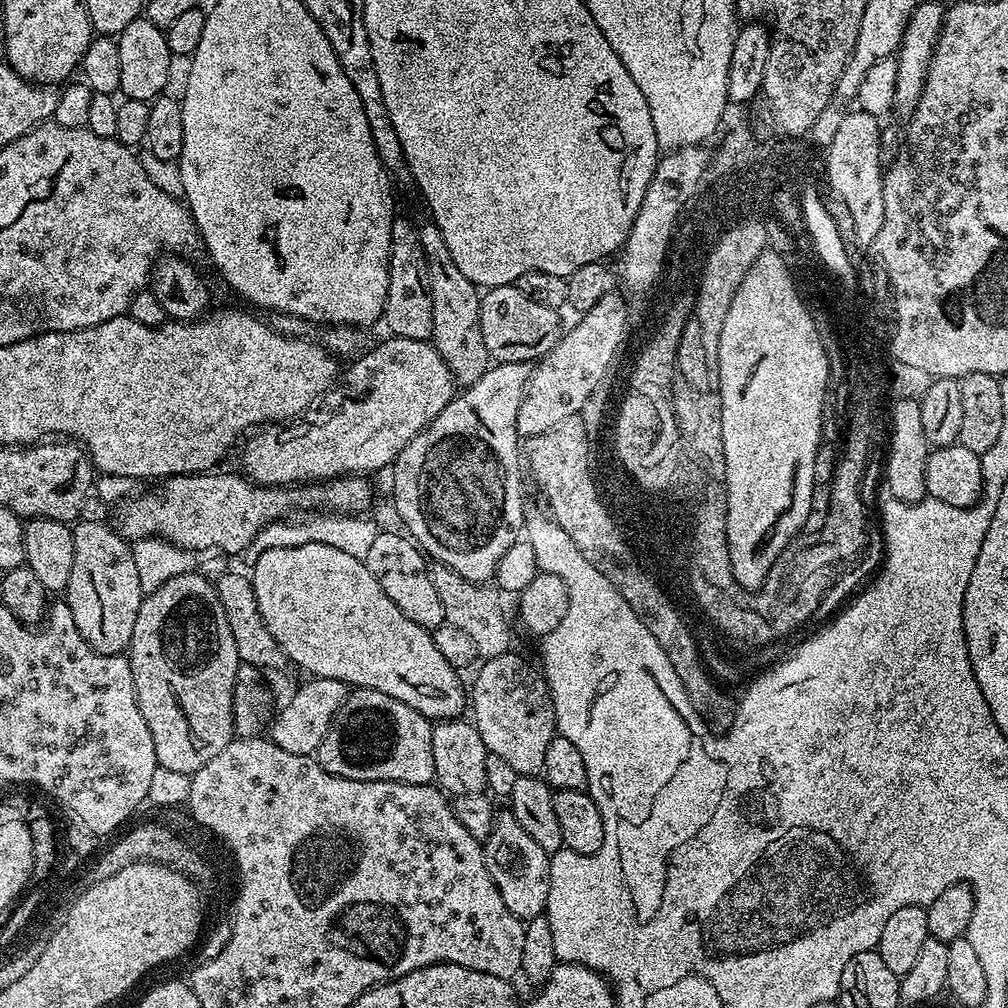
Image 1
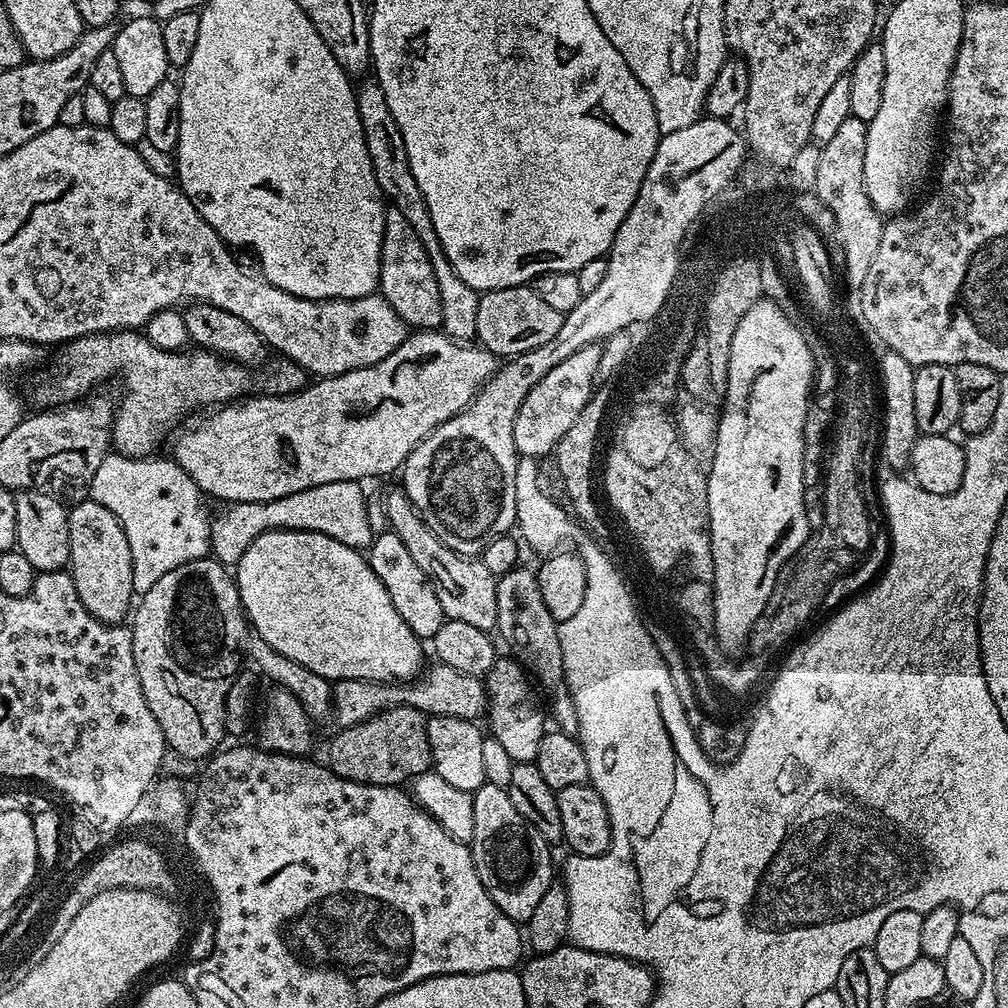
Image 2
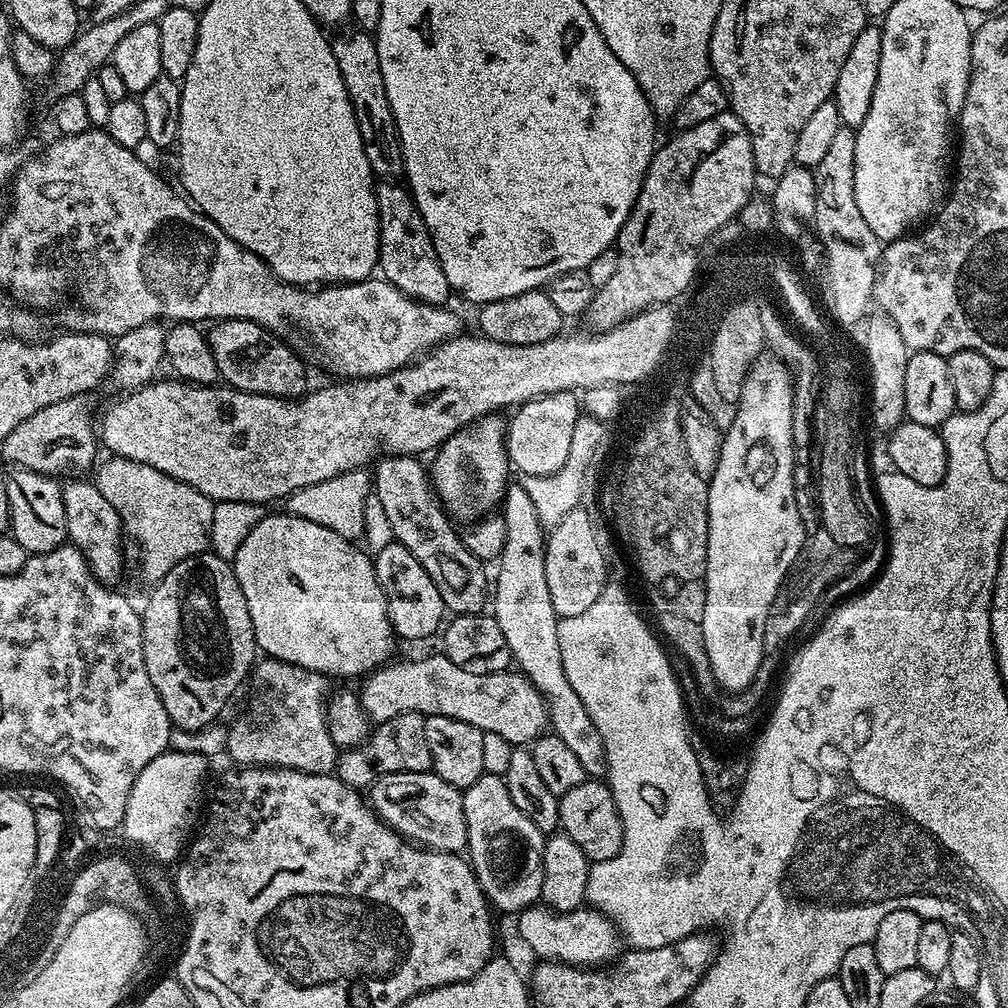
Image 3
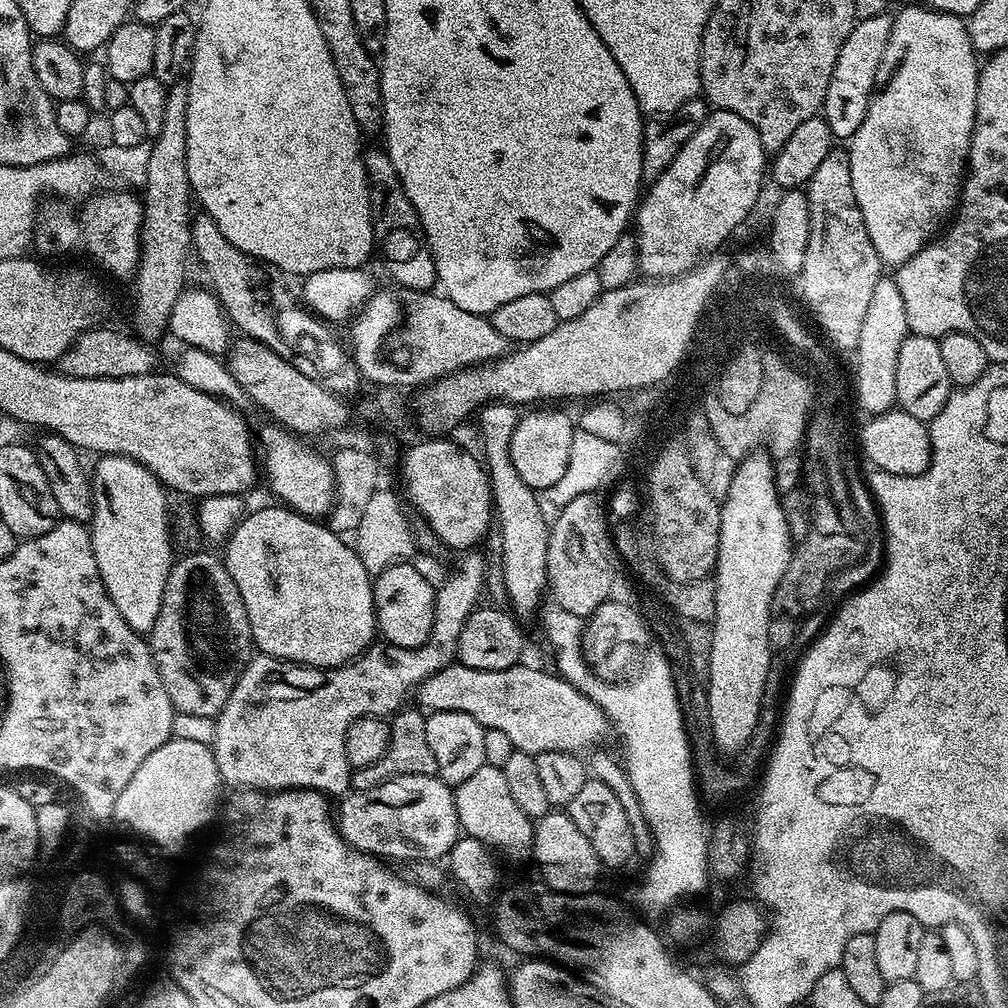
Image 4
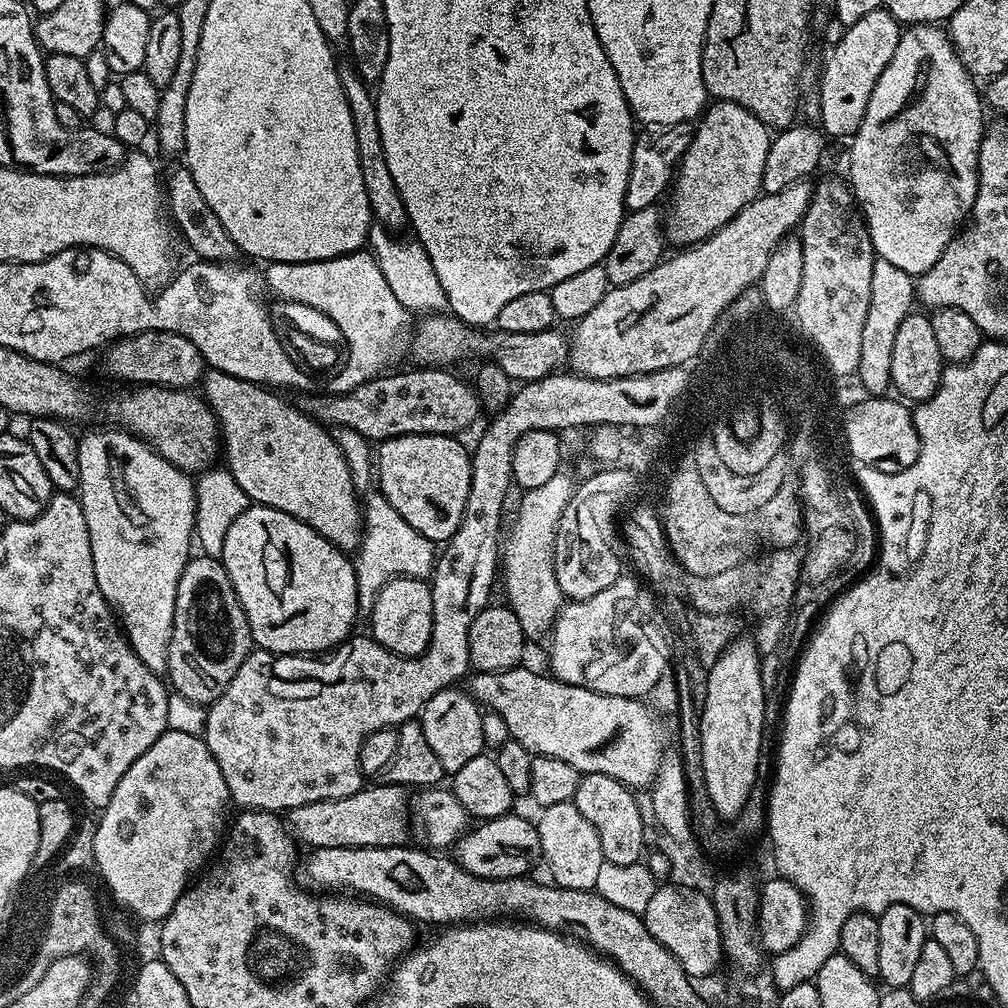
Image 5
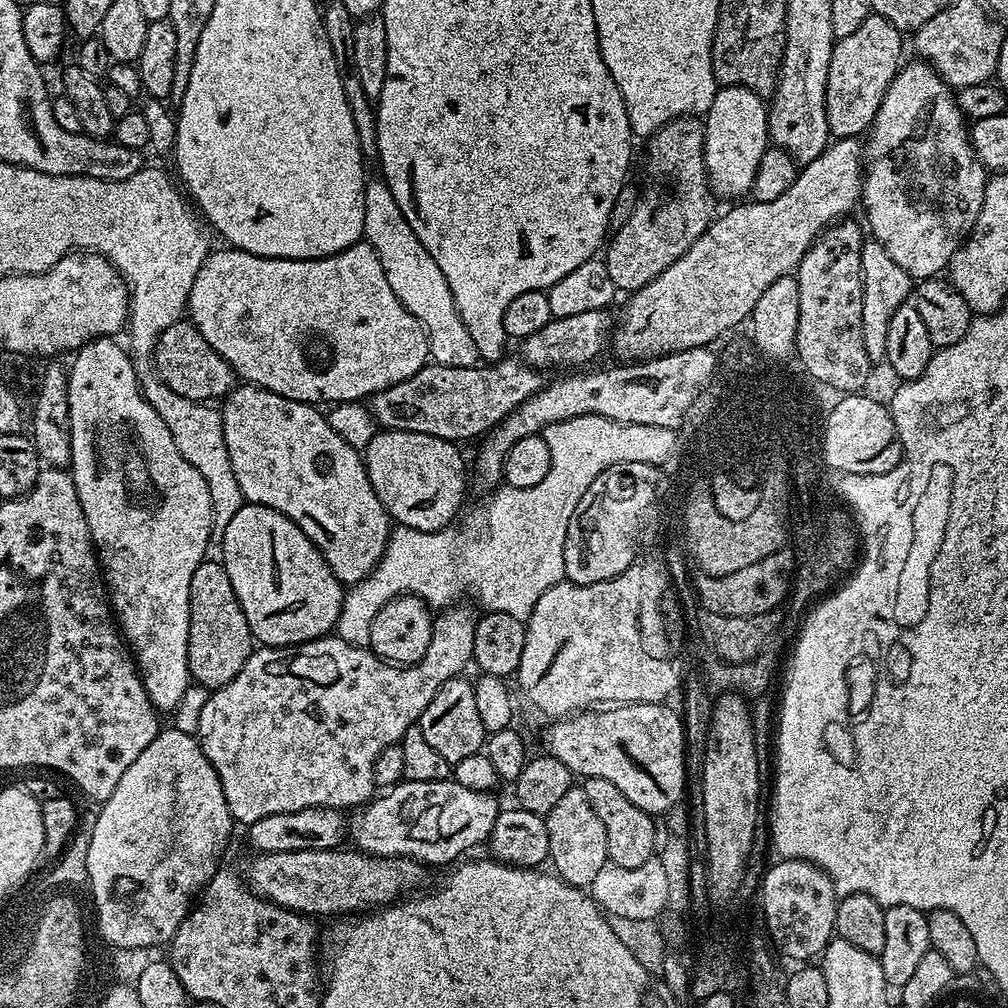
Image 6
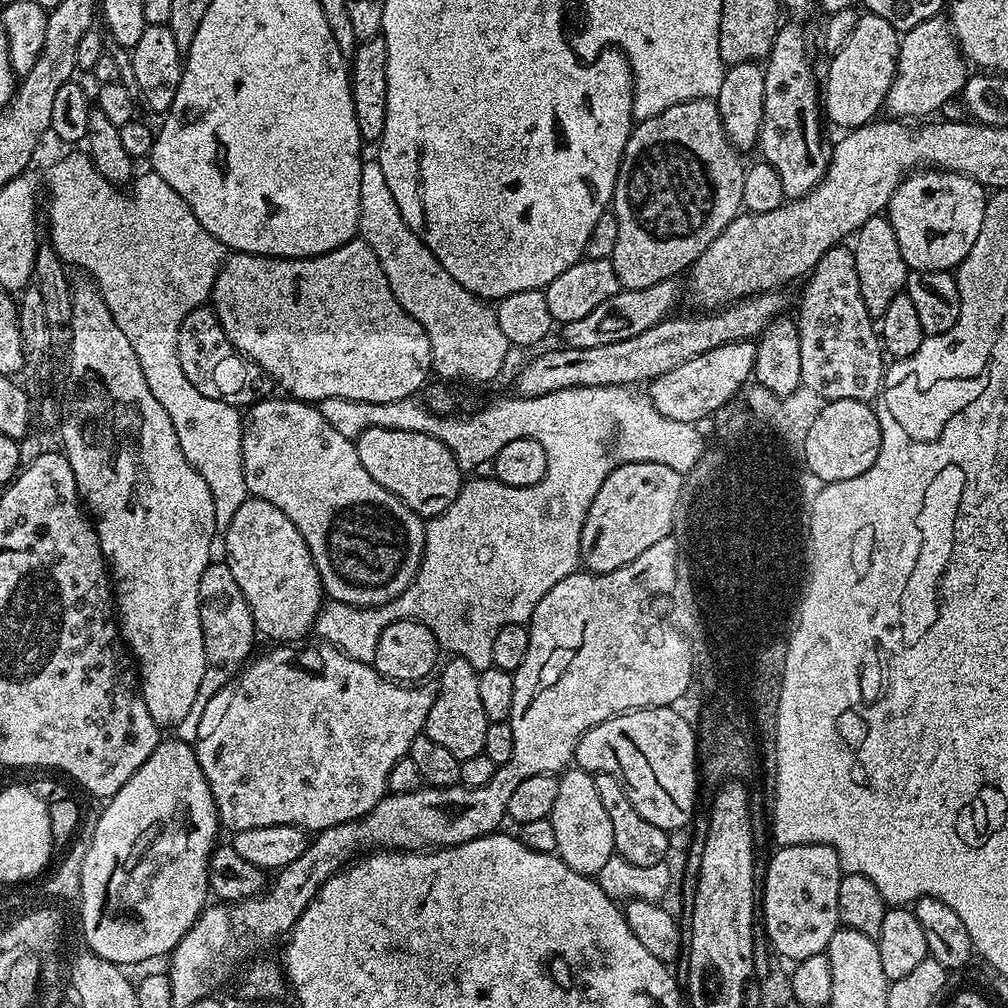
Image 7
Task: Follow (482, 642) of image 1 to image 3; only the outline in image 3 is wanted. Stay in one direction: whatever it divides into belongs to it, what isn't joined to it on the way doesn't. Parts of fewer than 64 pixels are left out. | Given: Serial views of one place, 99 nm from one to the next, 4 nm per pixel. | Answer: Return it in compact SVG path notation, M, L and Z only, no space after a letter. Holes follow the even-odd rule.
M391 454L382 456L372 470L373 495L376 495L382 505L382 510L386 513L386 518L389 519L393 539L406 546L410 554L418 558L418 562L425 567L427 574L438 587L439 594L442 595L445 609L453 615L481 612L488 604L490 584L489 577L488 580L486 578L485 565L464 544L459 531L454 530L455 525L434 497L425 465L423 468L420 462L417 457L413 456Z

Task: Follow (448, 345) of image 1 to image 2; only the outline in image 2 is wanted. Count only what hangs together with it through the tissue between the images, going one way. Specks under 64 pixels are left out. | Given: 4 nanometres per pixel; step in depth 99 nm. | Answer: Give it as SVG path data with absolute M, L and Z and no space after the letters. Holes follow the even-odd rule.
M375 82L359 85L356 88L356 105L362 118L366 150L370 154L370 162L374 166L374 178L378 178L380 191L384 193L387 203L401 212L406 217L406 222L410 222L410 226L414 226L414 234L418 234L422 246L426 246L434 278L438 278L438 294L442 294L440 328L451 340L475 341L480 296L476 289L466 286L466 282L458 278L454 266L450 266L442 250L442 242L438 242L438 234L434 234L434 222L430 222L430 210L426 210L426 198L422 198L422 190L418 190L418 181L414 179L414 170L410 170L406 142L402 142L402 130L398 130L398 122L394 122L390 106L386 106L386 94L382 94L379 84Z

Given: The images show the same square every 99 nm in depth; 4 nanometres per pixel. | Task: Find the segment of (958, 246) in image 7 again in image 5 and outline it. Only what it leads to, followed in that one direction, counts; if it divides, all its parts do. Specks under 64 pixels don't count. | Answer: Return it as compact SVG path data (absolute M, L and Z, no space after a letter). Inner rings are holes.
M914 24L905 27L901 31L898 47L894 49L894 58L890 58L886 70L882 70L882 74L874 86L874 94L870 94L870 102L866 106L862 126L858 126L856 135L850 140L852 149L848 152L849 177L847 176L847 179L850 181L852 194L856 197L856 203L868 224L868 233L876 255L879 259L891 262L893 266L906 270L906 274L910 274L914 278L918 278L923 272L930 270L930 266L934 266L934 262L938 262L938 258L942 258L942 250L946 250L948 243L959 233L974 206L974 198L978 190L978 174L976 173L978 150L986 131L986 123L984 124L986 108L982 103L982 96L978 88L976 92L976 84L977 81L967 72L964 64L958 58L956 48L943 27L934 24Z

